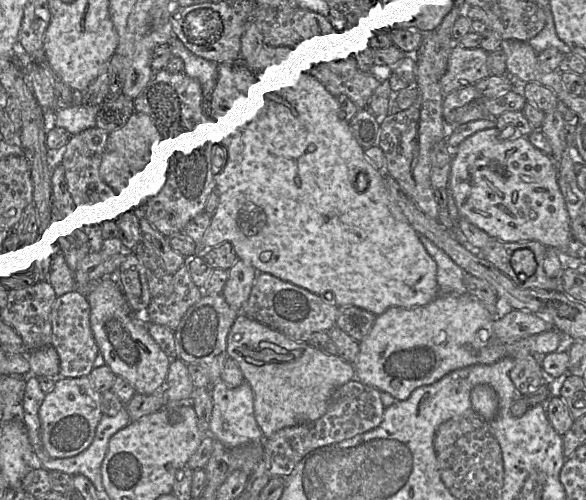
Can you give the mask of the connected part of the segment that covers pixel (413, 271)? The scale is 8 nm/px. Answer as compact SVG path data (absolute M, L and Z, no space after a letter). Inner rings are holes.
M266 56L261 68L248 69L242 63L231 74L220 75L216 99L207 110L207 127L225 150L223 165L215 170L214 189L217 205L210 215L210 224L198 243L198 254L203 249L228 242L238 259L254 267L257 272L269 273L321 296L327 303L356 306L378 316L392 307L413 308L429 304L439 295L437 264L421 243L419 234L409 223L400 207L392 199L384 182L384 172L378 170L365 156L364 147L357 140L347 119L340 112L336 92L325 85L312 71L296 62ZM363 172L368 177L363 190L356 187L356 177Z

